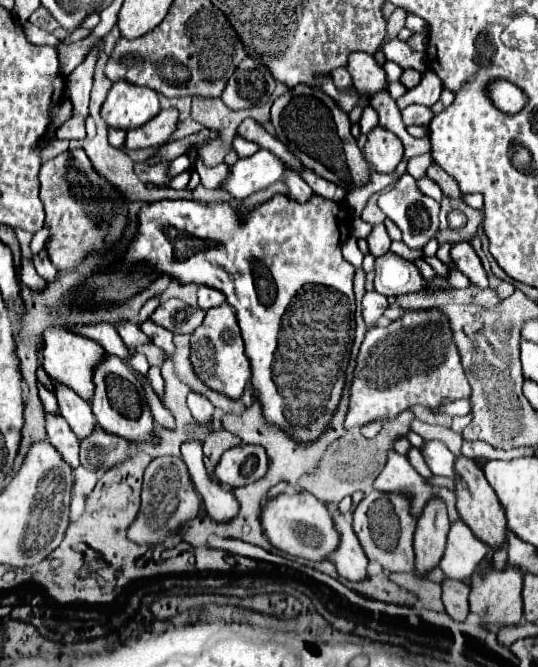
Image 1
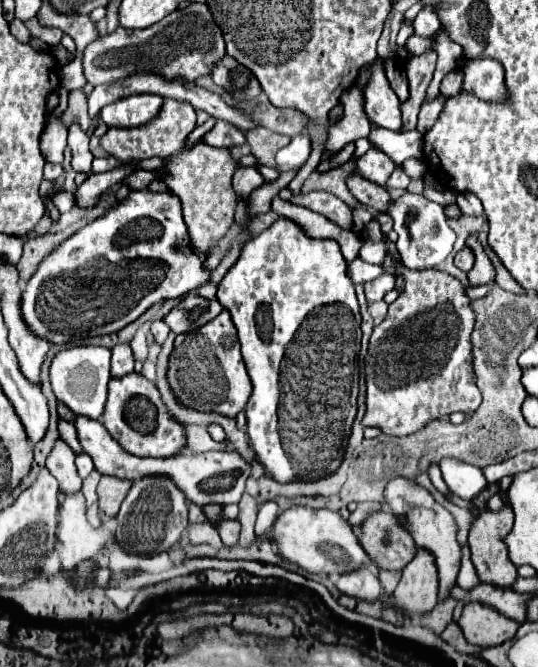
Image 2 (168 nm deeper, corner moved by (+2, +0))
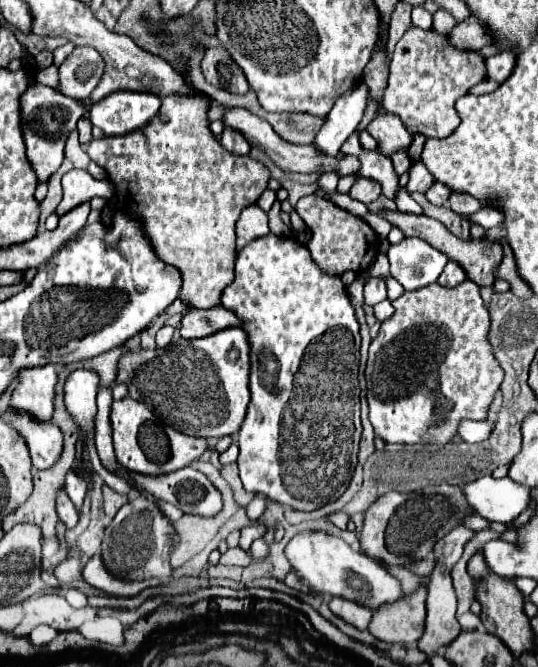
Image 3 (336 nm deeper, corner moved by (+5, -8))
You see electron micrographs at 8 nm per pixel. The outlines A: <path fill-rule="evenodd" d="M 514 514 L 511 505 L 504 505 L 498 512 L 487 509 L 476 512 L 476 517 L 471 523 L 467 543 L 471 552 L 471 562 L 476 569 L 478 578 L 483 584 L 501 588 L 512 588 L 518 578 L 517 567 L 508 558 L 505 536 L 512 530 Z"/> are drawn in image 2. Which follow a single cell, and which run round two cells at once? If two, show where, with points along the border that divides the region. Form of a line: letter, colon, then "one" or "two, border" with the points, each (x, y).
A: one

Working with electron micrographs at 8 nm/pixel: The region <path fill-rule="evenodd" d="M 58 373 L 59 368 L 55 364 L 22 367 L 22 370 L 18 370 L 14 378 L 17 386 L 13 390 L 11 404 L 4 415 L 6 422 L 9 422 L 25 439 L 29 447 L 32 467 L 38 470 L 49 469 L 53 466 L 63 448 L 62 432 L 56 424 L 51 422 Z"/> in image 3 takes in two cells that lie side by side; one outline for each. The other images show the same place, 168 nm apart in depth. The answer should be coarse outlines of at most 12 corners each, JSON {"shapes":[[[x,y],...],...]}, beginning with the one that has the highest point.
{"shapes":[[[22,367],[10,406],[51,420],[59,368]],[[7,408],[4,419],[25,439],[32,467],[59,459],[63,435],[51,420]]]}

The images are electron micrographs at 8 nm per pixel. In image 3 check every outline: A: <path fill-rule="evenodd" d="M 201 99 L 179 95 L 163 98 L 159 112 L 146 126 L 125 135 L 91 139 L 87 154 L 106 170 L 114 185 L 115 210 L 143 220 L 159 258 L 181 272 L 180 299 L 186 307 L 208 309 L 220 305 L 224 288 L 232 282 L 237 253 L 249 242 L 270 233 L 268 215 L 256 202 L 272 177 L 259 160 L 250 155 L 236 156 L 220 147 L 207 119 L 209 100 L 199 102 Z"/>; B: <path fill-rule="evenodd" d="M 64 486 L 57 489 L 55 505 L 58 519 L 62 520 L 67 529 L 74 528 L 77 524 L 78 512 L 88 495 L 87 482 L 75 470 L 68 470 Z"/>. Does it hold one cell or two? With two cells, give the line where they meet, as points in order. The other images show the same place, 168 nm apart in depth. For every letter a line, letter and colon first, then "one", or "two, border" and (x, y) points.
A: two, border (255, 203), (247, 205), (236, 219), (234, 225), (236, 253)
B: two, border (65, 485), (65, 491), (78, 511)

